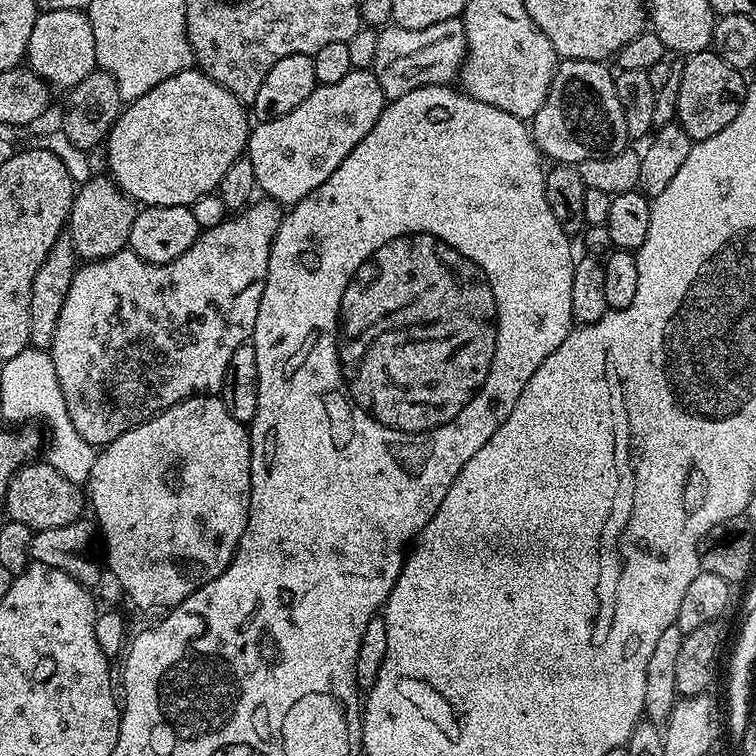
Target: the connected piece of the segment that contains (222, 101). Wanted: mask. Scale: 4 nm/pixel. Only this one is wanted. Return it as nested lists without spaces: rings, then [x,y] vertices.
[[[199,70],[179,72],[166,82],[158,82],[154,90],[131,101],[121,111],[120,117],[108,131],[108,168],[116,184],[135,200],[137,205],[154,206],[192,205],[202,194],[216,192],[222,182],[222,174],[245,155],[250,131],[249,113],[245,105],[230,90],[226,90]]]

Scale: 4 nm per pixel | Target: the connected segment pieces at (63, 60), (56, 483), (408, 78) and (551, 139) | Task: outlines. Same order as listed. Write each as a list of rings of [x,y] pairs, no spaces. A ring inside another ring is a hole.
[[[41,11],[34,22],[34,30],[30,30],[26,64],[49,84],[57,89],[64,88],[63,90],[71,90],[75,84],[82,82],[82,78],[97,71],[94,54],[94,26],[90,26],[87,11]]]
[[[28,462],[12,476],[6,490],[6,502],[2,505],[8,520],[22,522],[22,526],[32,529],[33,533],[54,530],[58,526],[70,526],[81,519],[86,512],[86,496],[81,485],[62,478],[54,466],[47,462]]]
[[[459,17],[420,30],[406,30],[405,27],[390,24],[379,31],[371,67],[382,86],[385,99],[393,101],[427,84],[444,86],[451,83],[457,77],[466,56],[464,21]]]
[[[561,59],[557,63],[546,102],[542,102],[542,110],[538,110],[530,121],[532,140],[547,159],[549,156],[556,164],[579,166],[586,162],[586,158],[613,156],[629,147],[630,137],[626,130],[626,118],[622,118],[622,106],[618,103],[616,78],[613,69],[608,69],[608,66],[598,60]]]

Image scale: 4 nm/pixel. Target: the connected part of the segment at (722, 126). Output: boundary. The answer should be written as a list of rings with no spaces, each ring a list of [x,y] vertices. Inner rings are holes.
[[[717,52],[691,53],[684,60],[682,78],[678,82],[675,123],[680,124],[694,142],[714,138],[718,130],[726,130],[726,126],[738,118],[738,110],[742,110],[742,102],[748,93],[749,81],[744,80],[744,76],[741,69],[730,66],[730,62],[722,62]]]

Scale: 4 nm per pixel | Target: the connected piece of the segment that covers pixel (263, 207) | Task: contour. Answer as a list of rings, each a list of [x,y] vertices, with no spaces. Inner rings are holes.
[[[260,198],[249,204],[247,208],[229,215],[218,226],[203,229],[194,246],[190,246],[186,254],[174,258],[174,262],[151,264],[138,258],[138,254],[134,254],[131,250],[125,250],[110,258],[90,260],[77,267],[70,282],[70,294],[66,294],[66,302],[62,302],[62,314],[58,314],[58,327],[54,329],[54,342],[50,351],[54,362],[54,374],[58,374],[58,386],[66,398],[68,417],[70,422],[74,422],[74,430],[78,430],[78,434],[82,434],[86,442],[90,442],[93,446],[109,444],[126,430],[154,418],[158,413],[164,412],[178,402],[189,400],[191,396],[210,396],[223,389],[226,366],[230,366],[230,358],[234,358],[234,350],[238,350],[238,346],[249,343],[252,339],[262,290],[266,286],[270,250],[278,234],[281,219],[281,205],[274,200]]]

